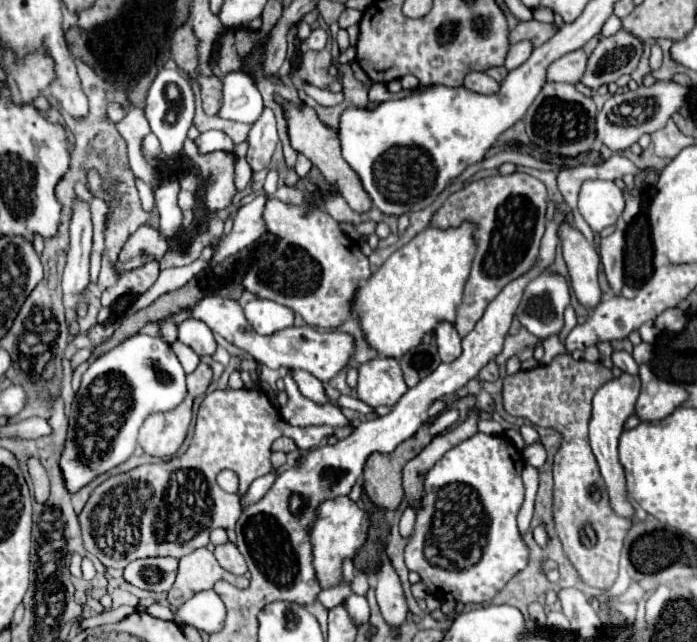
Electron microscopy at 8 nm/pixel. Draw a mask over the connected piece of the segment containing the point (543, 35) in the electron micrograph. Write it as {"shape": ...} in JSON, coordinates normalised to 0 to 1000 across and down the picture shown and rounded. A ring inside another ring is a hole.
{"shape":[[[758,31],[758,34],[746,34],[735,50],[732,50],[732,69],[740,69],[746,62],[760,62],[766,72],[780,69],[786,59],[792,59],[801,50],[801,40],[792,37],[780,37],[772,31]]]}

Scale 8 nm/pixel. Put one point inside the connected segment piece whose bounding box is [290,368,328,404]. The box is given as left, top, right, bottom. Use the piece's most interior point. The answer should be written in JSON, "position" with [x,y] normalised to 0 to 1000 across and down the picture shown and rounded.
{"position":[445,603]}

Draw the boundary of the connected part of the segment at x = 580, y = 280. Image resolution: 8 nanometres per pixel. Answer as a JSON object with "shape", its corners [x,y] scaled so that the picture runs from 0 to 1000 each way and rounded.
{"shape":[[[815,349],[803,352],[803,377],[824,461],[841,483],[852,483],[864,464],[864,452],[858,442],[861,399],[855,386],[844,380],[841,371]]]}

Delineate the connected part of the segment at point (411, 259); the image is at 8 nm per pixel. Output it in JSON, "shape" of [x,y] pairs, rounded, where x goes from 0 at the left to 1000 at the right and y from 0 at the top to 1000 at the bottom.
{"shape":[[[677,346],[640,358],[617,349],[582,383],[568,389],[542,424],[514,449],[508,486],[516,495],[531,539],[539,542],[545,555],[574,558],[571,551],[582,551],[600,539],[607,523],[621,516],[633,498],[651,502],[683,396],[680,358],[683,352]]]}

